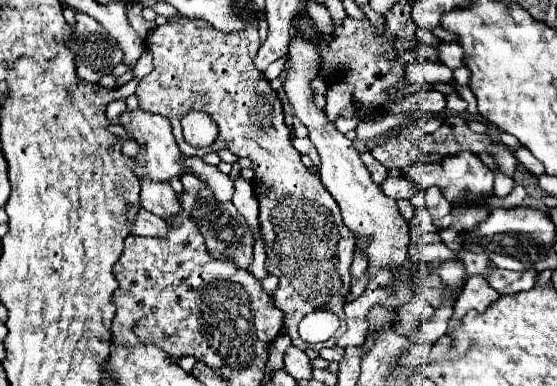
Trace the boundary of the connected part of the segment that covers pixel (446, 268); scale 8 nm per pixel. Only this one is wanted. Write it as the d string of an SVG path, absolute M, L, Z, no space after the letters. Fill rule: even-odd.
M449 260L449 262L441 264L437 268L437 274L451 288L457 288L459 290L463 286L463 274L465 274L465 270L463 270L463 264L459 260Z

